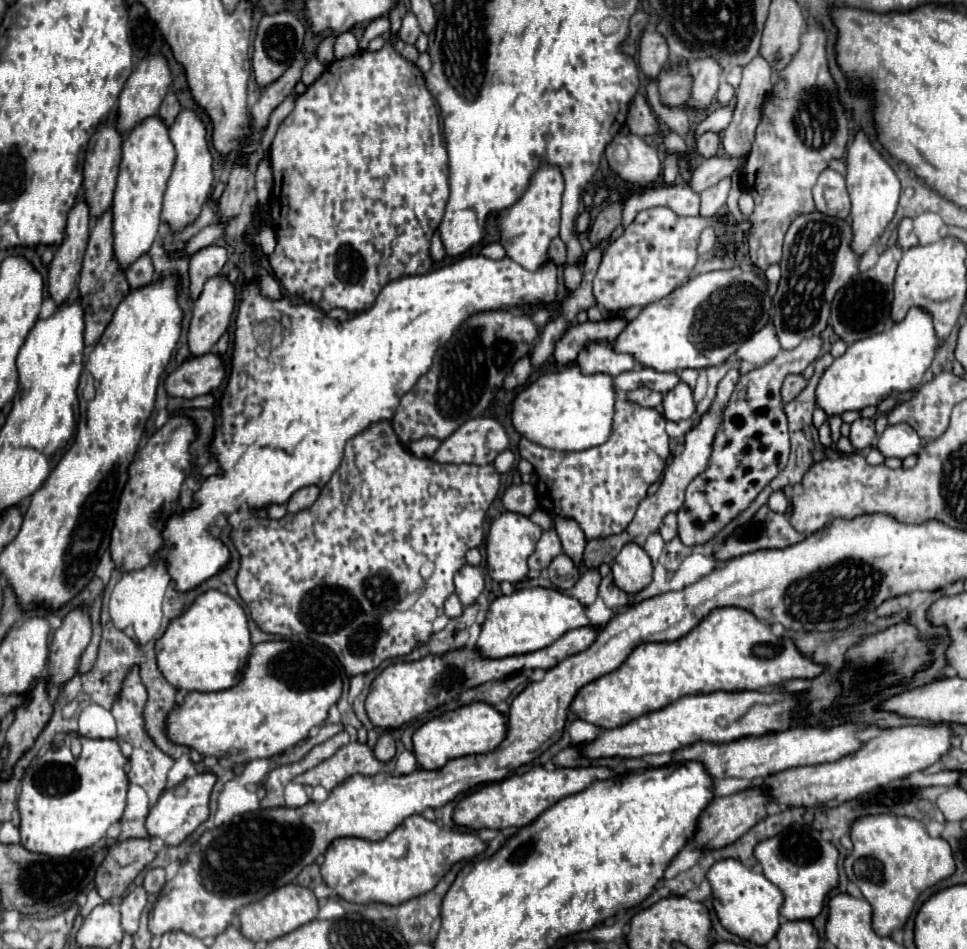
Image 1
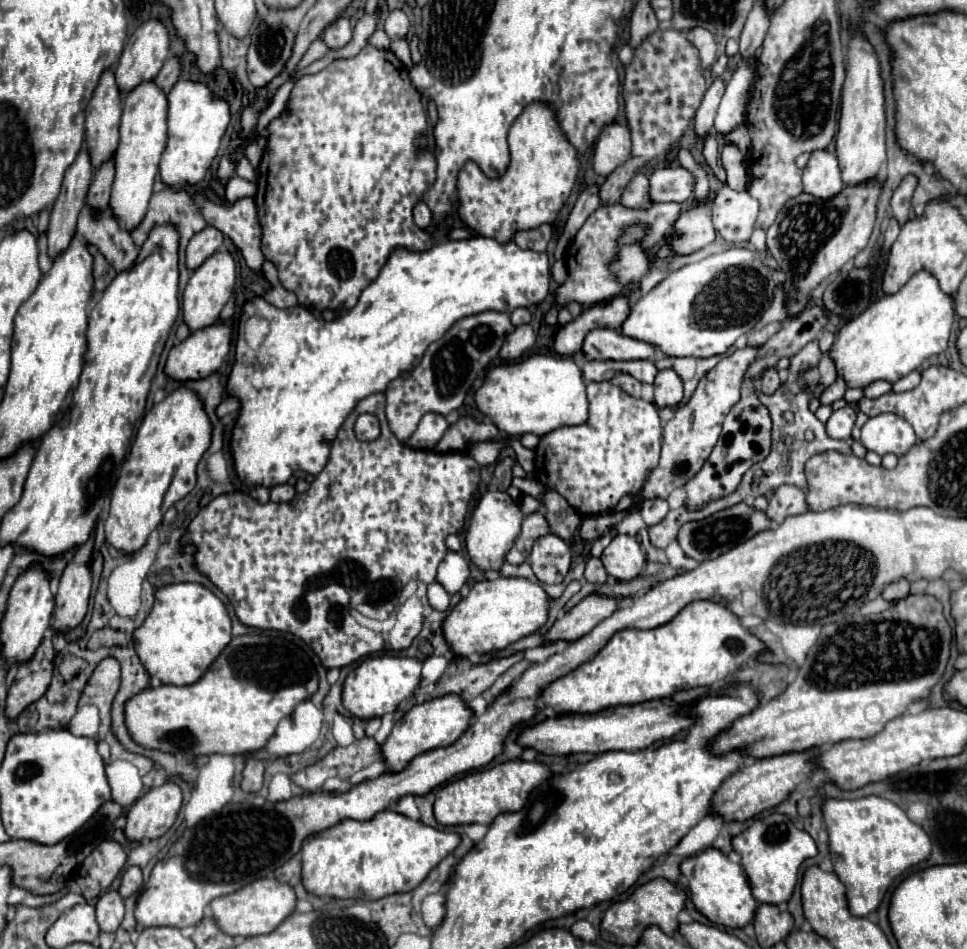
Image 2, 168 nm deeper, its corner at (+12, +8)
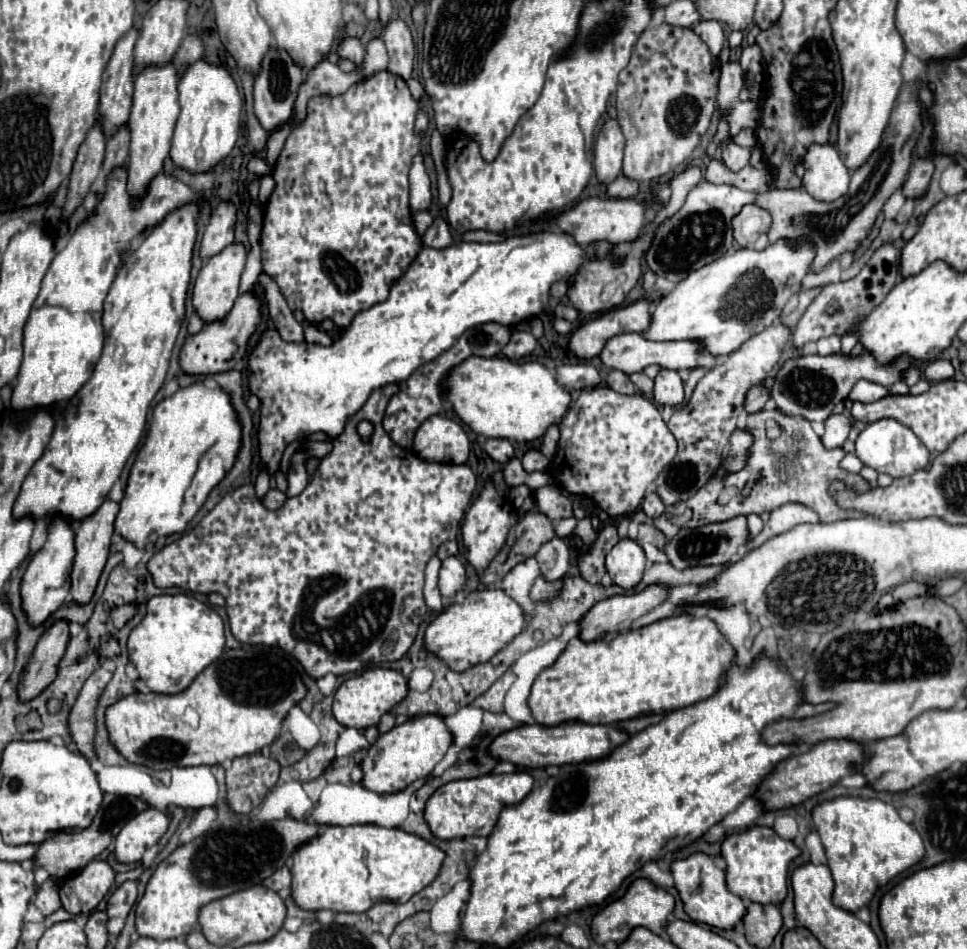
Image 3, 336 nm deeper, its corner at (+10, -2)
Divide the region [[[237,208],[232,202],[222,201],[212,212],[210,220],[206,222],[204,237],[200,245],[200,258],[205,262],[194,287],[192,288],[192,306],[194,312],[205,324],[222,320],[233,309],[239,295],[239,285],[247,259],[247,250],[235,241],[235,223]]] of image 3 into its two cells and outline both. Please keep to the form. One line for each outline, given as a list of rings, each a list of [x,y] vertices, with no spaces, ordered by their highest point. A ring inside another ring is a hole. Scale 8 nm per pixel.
[[[222,201],[212,212],[210,220],[206,222],[204,237],[200,245],[200,258],[205,262],[215,254],[219,254],[235,241],[235,223],[237,208],[232,202]]]
[[[240,243],[226,246],[222,252],[207,259],[201,267],[194,287],[192,288],[192,306],[194,312],[205,324],[222,320],[233,309],[239,295],[239,285],[247,259],[247,250]]]

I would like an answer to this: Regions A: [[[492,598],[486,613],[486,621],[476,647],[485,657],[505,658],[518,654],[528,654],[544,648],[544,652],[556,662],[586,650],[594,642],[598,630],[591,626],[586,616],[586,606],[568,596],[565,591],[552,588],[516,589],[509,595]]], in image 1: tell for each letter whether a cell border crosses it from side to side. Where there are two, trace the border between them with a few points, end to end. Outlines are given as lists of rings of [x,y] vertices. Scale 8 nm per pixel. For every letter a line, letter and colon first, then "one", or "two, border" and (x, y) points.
A: two, border (590, 626), (584, 625), (570, 629), (544, 648)

